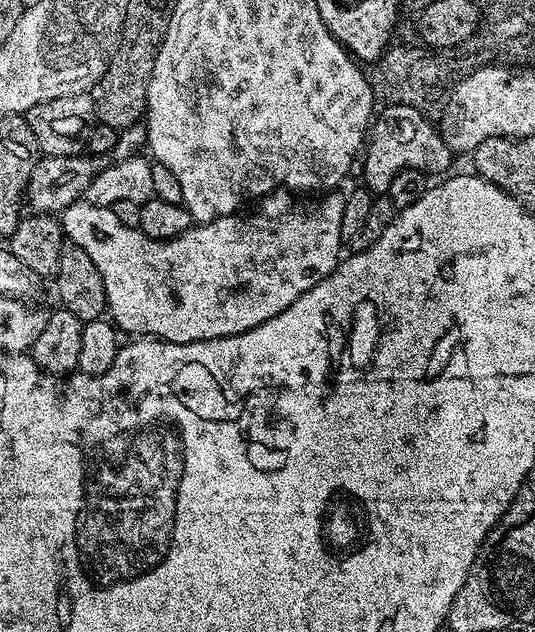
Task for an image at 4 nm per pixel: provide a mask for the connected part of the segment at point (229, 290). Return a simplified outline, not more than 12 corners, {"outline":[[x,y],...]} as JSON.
{"outline":[[281,187],[168,241],[64,209],[121,334],[274,319],[342,260],[345,194]]}

